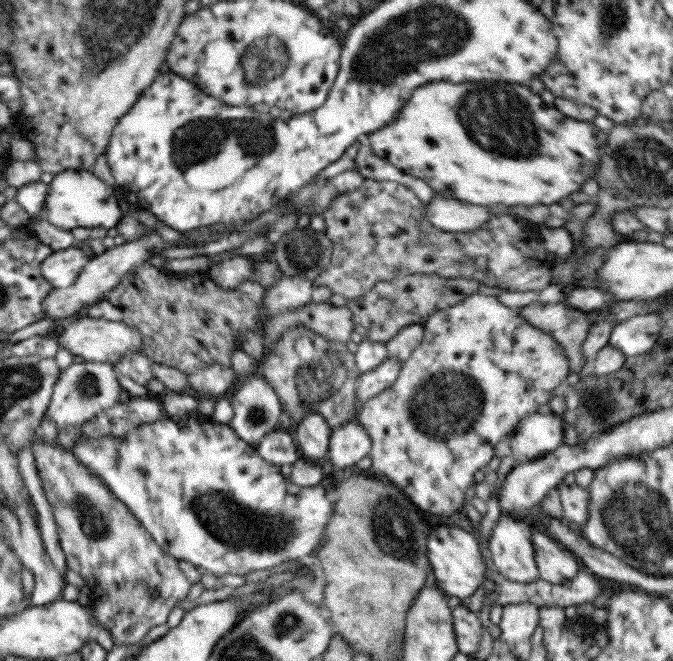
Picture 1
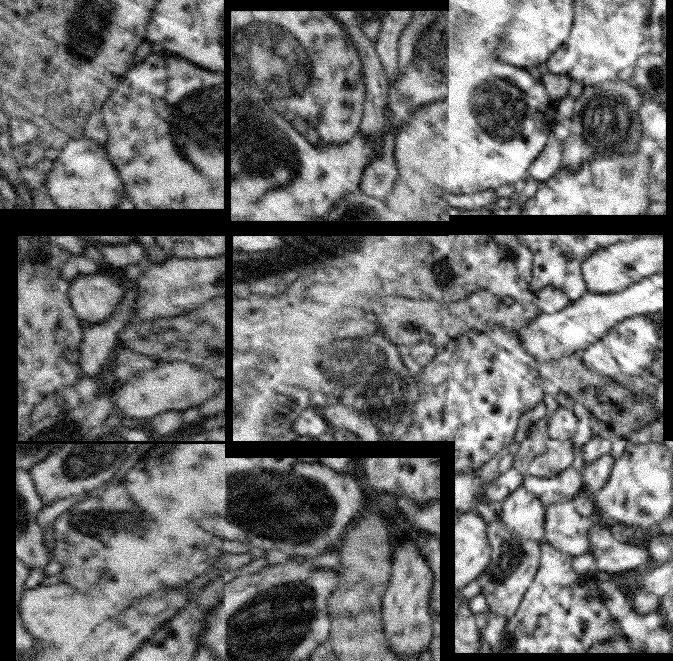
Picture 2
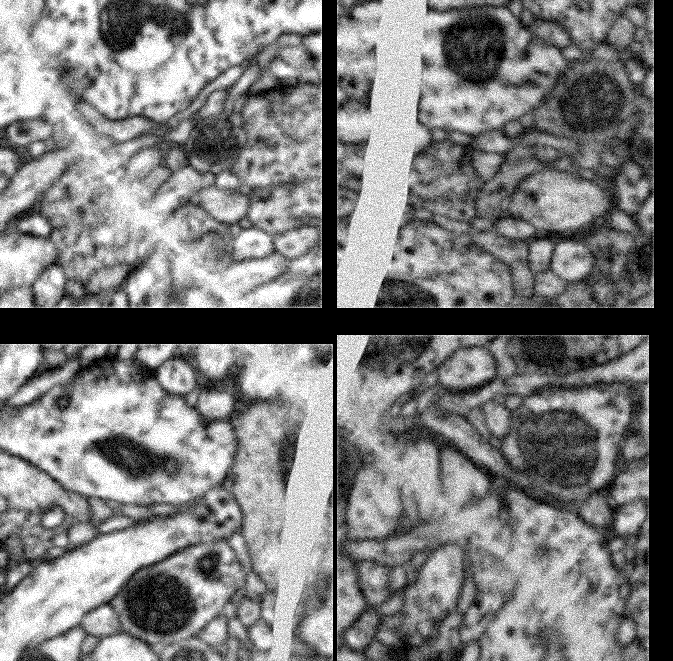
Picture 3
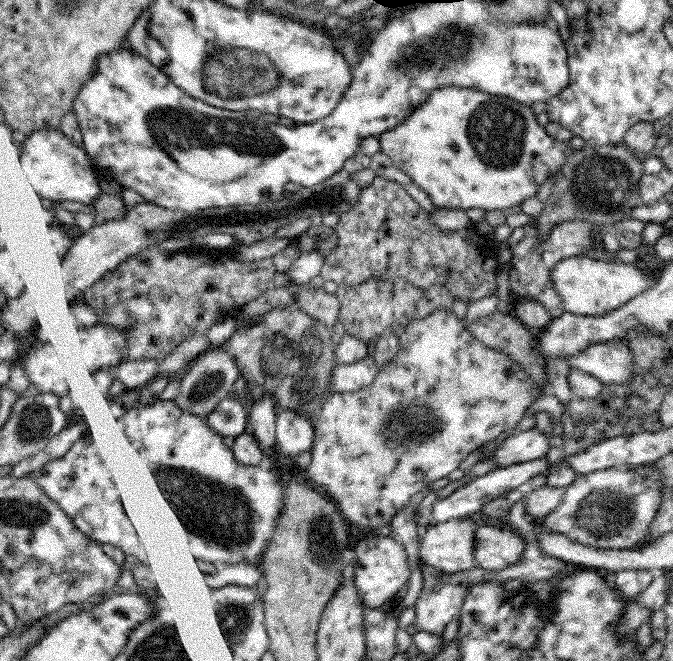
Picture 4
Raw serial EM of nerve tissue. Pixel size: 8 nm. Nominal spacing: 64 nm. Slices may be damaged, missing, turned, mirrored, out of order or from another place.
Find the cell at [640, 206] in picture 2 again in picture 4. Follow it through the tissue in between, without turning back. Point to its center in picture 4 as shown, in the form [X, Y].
[534, 258]

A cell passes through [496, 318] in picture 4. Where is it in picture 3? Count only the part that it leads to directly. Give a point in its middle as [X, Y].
[513, 252]

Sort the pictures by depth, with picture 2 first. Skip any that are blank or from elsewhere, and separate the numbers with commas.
2, 4, 1, 3

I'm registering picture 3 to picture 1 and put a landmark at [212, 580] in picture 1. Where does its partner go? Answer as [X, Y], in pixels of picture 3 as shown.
[126, 512]

